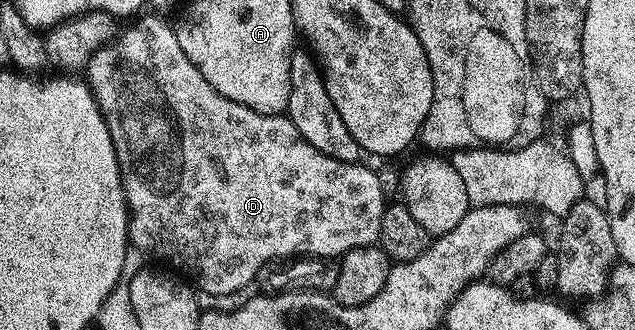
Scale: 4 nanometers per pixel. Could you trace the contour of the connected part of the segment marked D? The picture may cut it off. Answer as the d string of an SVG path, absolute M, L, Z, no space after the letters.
M145 17L142 21L136 21L132 22L133 29L102 46L87 66L89 90L93 92L97 106L111 131L121 172L121 186L125 192L125 208L129 211L129 239L134 250L142 249L157 260L154 262L164 263L178 274L188 275L202 294L205 292L213 297L225 297L228 293L239 292L244 285L252 286L256 282L258 271L272 262L293 259L298 255L337 259L352 249L378 244L387 198L381 190L380 179L364 163L343 162L317 150L300 134L288 115L263 115L259 111L251 111L251 107L243 107L219 95L219 91L215 91L215 87L211 87L211 83L203 79L195 63L191 63L191 59L183 55L183 47L179 47L179 39L171 25L157 17Z

